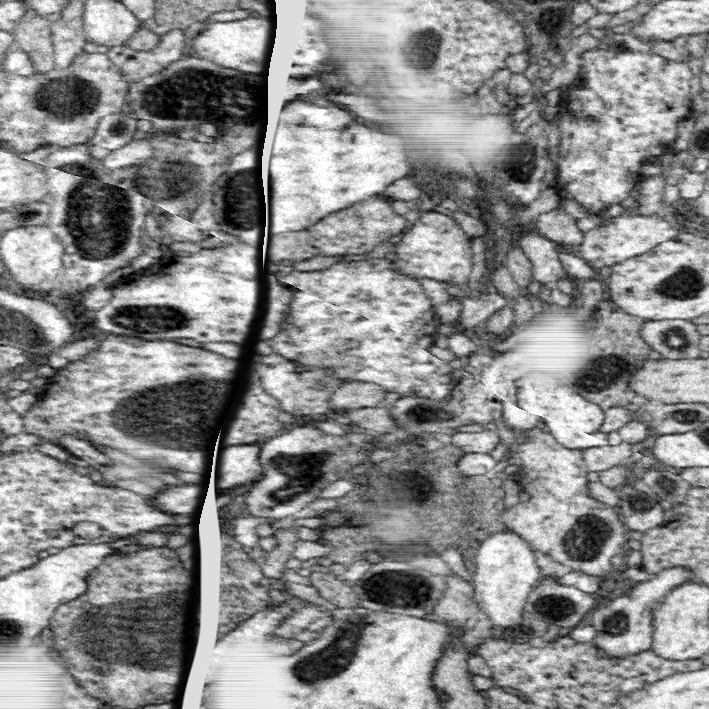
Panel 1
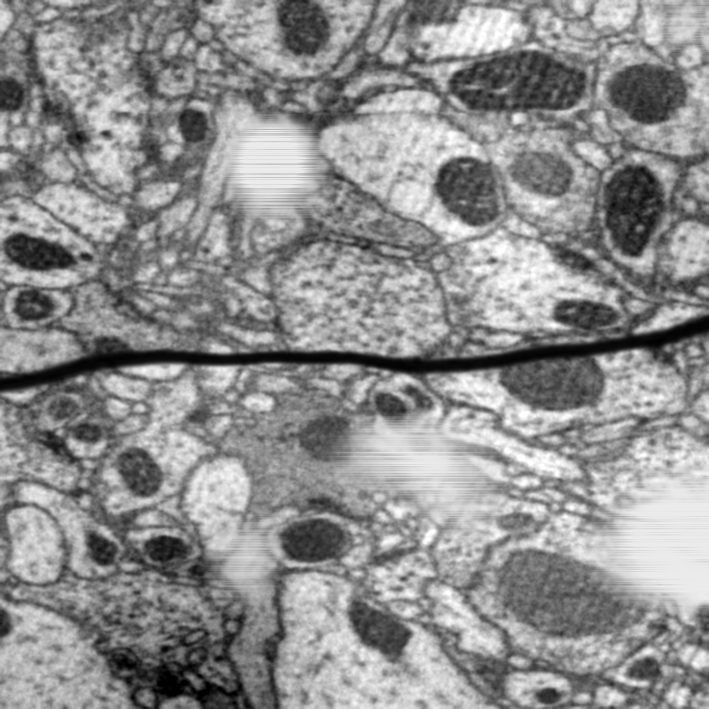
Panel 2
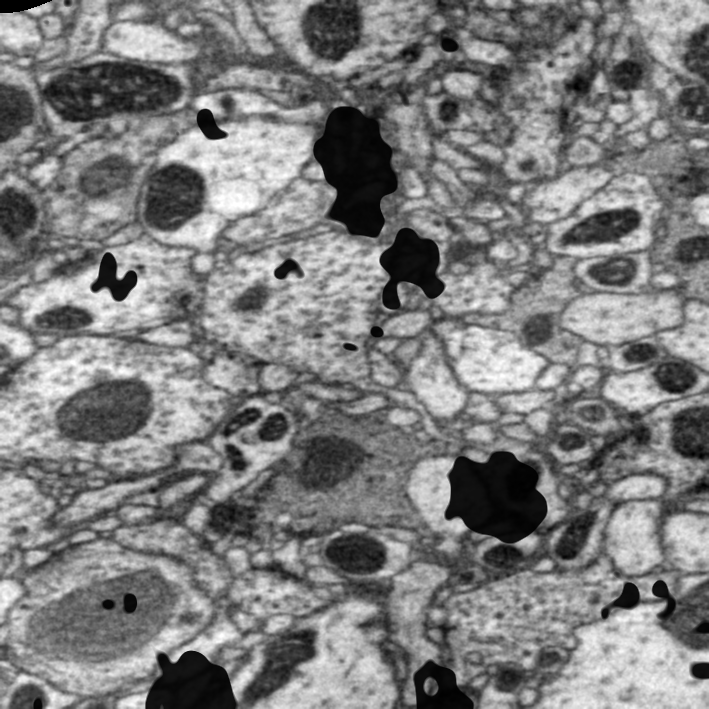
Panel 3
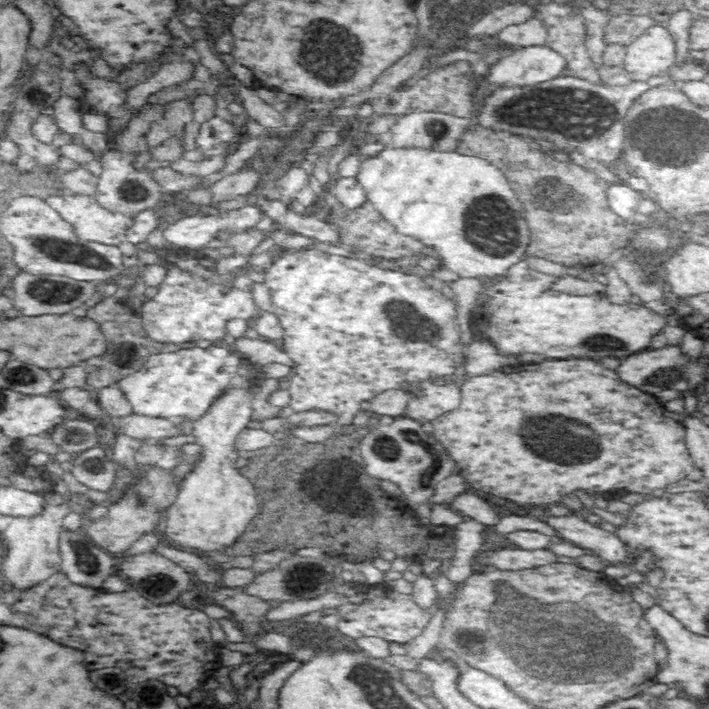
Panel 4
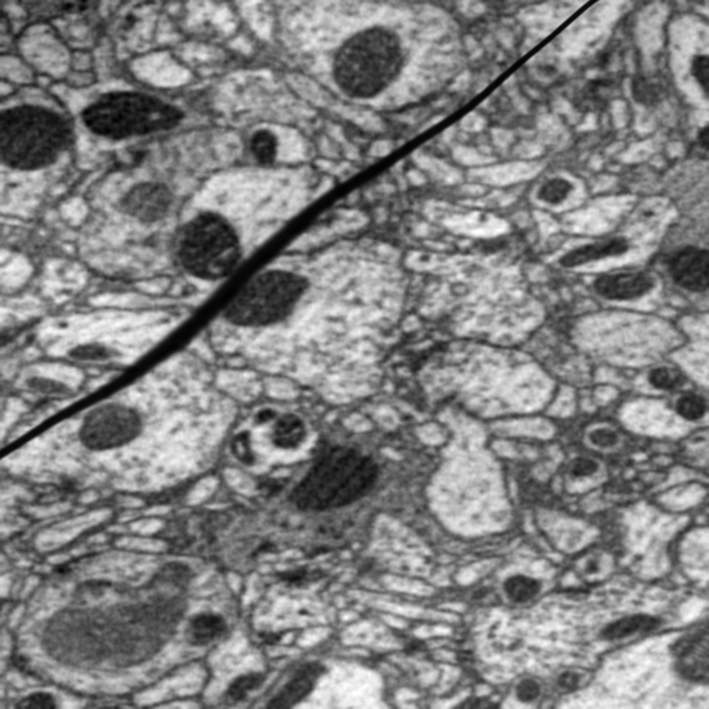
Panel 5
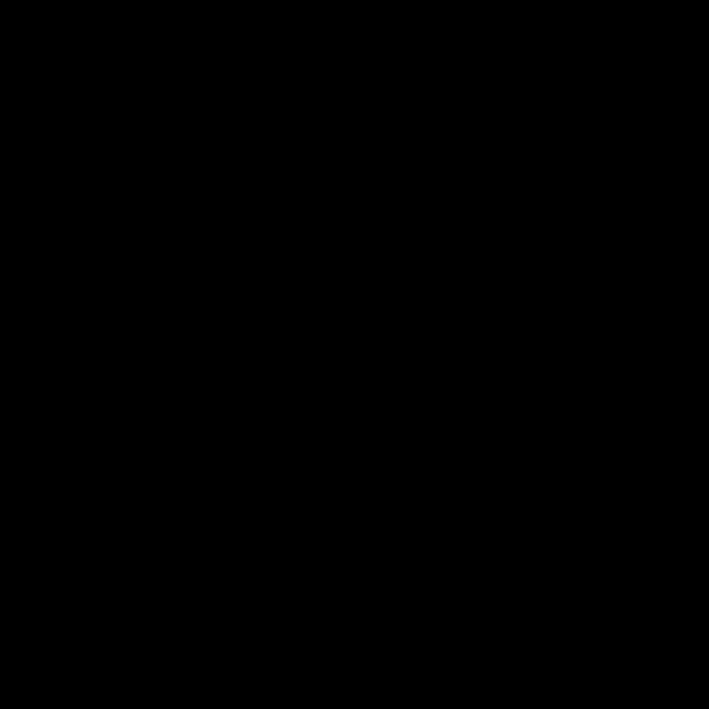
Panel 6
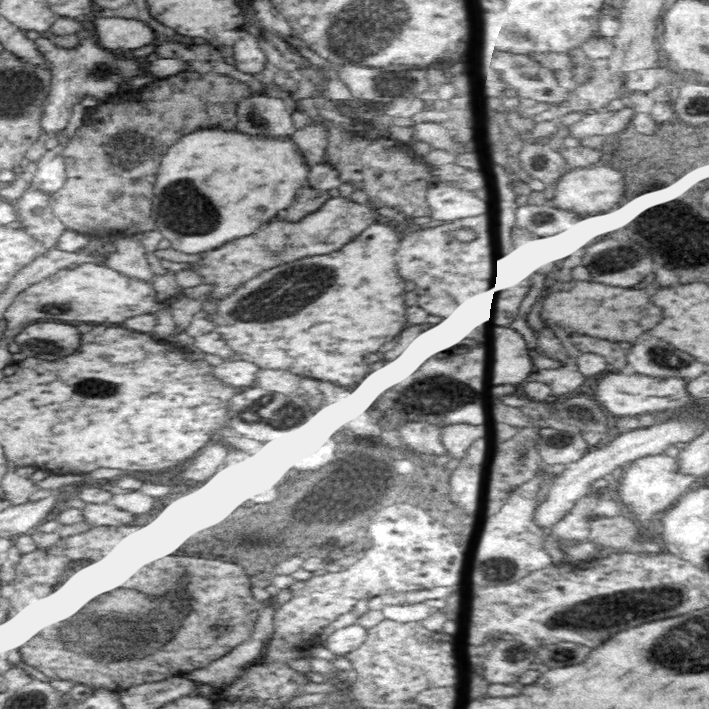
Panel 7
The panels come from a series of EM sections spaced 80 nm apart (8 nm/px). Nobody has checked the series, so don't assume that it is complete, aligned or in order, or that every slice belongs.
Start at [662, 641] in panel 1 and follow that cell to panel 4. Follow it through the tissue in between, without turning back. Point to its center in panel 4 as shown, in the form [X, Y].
[31, 556]

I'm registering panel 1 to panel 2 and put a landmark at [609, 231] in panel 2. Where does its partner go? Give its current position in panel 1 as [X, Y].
[123, 237]

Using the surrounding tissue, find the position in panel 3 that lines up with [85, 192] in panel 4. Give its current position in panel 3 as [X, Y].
[579, 169]

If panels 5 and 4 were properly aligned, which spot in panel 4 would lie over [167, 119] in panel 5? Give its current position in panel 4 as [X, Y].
[530, 113]

